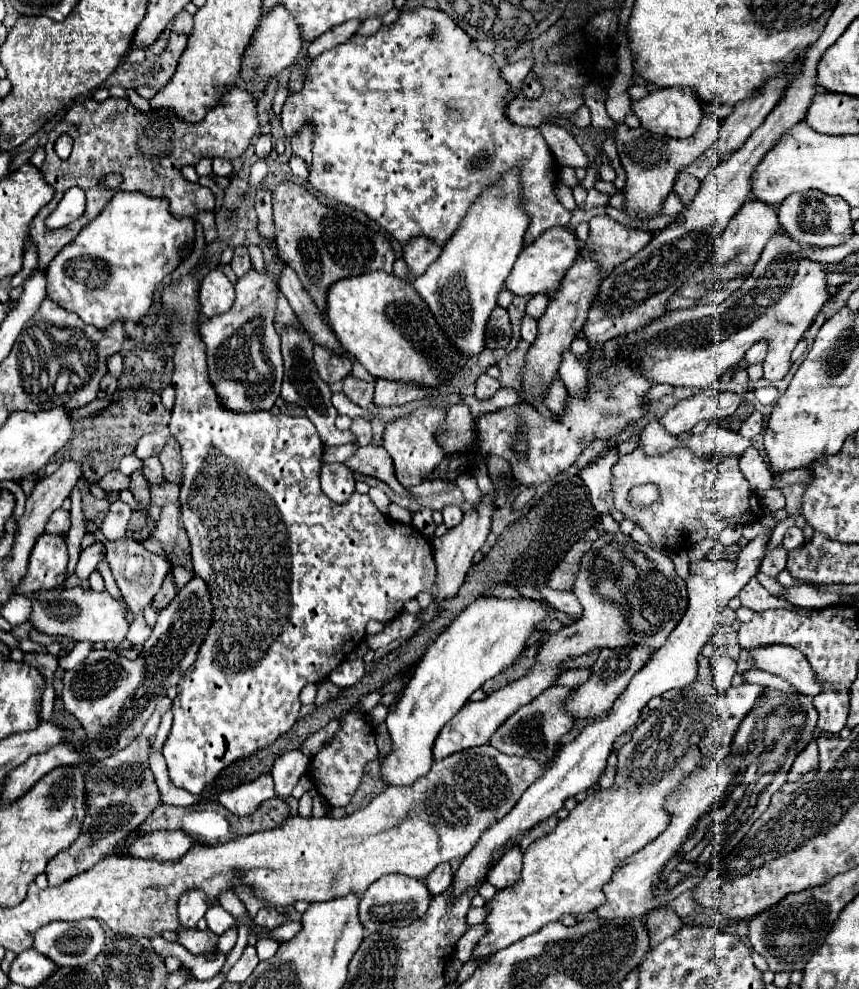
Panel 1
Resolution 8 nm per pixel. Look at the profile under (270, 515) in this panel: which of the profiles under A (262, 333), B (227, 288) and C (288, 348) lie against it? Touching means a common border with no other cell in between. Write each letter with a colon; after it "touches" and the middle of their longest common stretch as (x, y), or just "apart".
A: touches (211, 383)
B: touches (197, 296)
C: touches (316, 429)

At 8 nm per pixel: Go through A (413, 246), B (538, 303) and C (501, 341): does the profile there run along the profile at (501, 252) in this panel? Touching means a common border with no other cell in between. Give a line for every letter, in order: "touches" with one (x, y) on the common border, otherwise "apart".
A: touches (428, 266)
B: apart
C: touches (484, 327)

